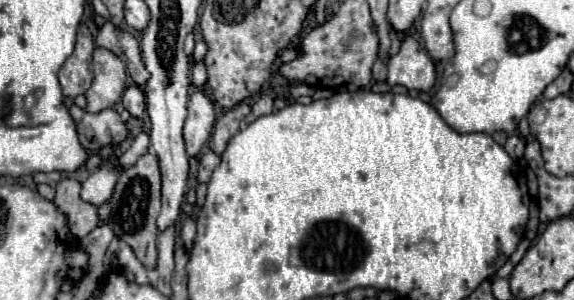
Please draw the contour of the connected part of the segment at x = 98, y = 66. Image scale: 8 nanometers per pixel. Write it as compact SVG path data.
M96 47L94 51L94 81L86 91L86 111L98 113L106 107L114 107L126 89L126 63L108 49Z

